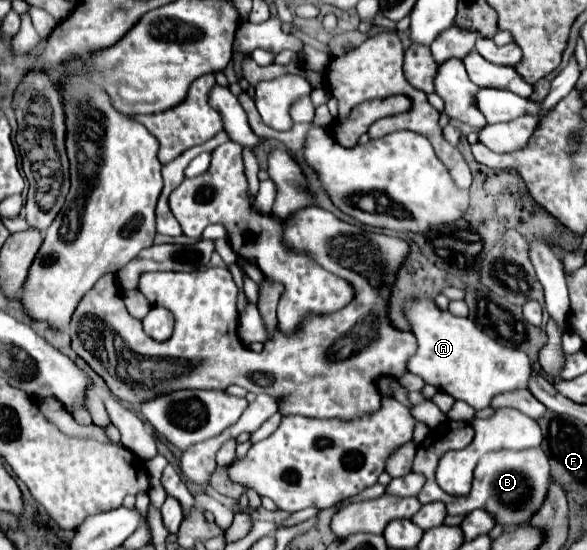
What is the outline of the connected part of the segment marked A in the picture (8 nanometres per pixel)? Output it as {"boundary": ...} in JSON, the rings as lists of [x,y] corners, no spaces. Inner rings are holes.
{"boundary":[[[410,300],[406,304],[406,316],[410,318],[412,332],[418,338],[418,352],[410,358],[408,370],[422,376],[426,384],[444,390],[456,400],[468,402],[474,410],[488,408],[492,398],[498,394],[528,390],[534,366],[526,352],[502,346],[498,340],[490,338],[482,328],[478,328],[474,320],[442,312],[430,300]],[[438,376],[448,380],[446,386],[436,382]]]}

